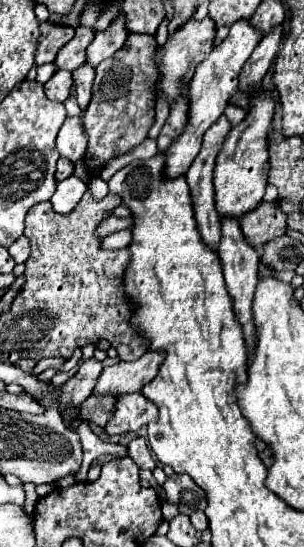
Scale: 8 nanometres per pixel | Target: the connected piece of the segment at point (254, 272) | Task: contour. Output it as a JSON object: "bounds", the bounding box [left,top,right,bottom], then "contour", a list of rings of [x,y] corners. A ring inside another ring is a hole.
{"bounds":[218,217,260,361],"contour":[[[222,217],[222,241],[220,241],[220,247],[218,247],[218,255],[220,255],[220,263],[224,265],[224,281],[226,281],[228,295],[232,297],[232,303],[234,303],[236,319],[242,325],[242,333],[244,333],[246,349],[248,349],[248,361],[252,361],[252,297],[254,297],[254,291],[256,291],[260,257],[258,257],[256,249],[252,249],[248,245],[248,241],[242,235],[240,225],[238,225],[236,219]]]}

